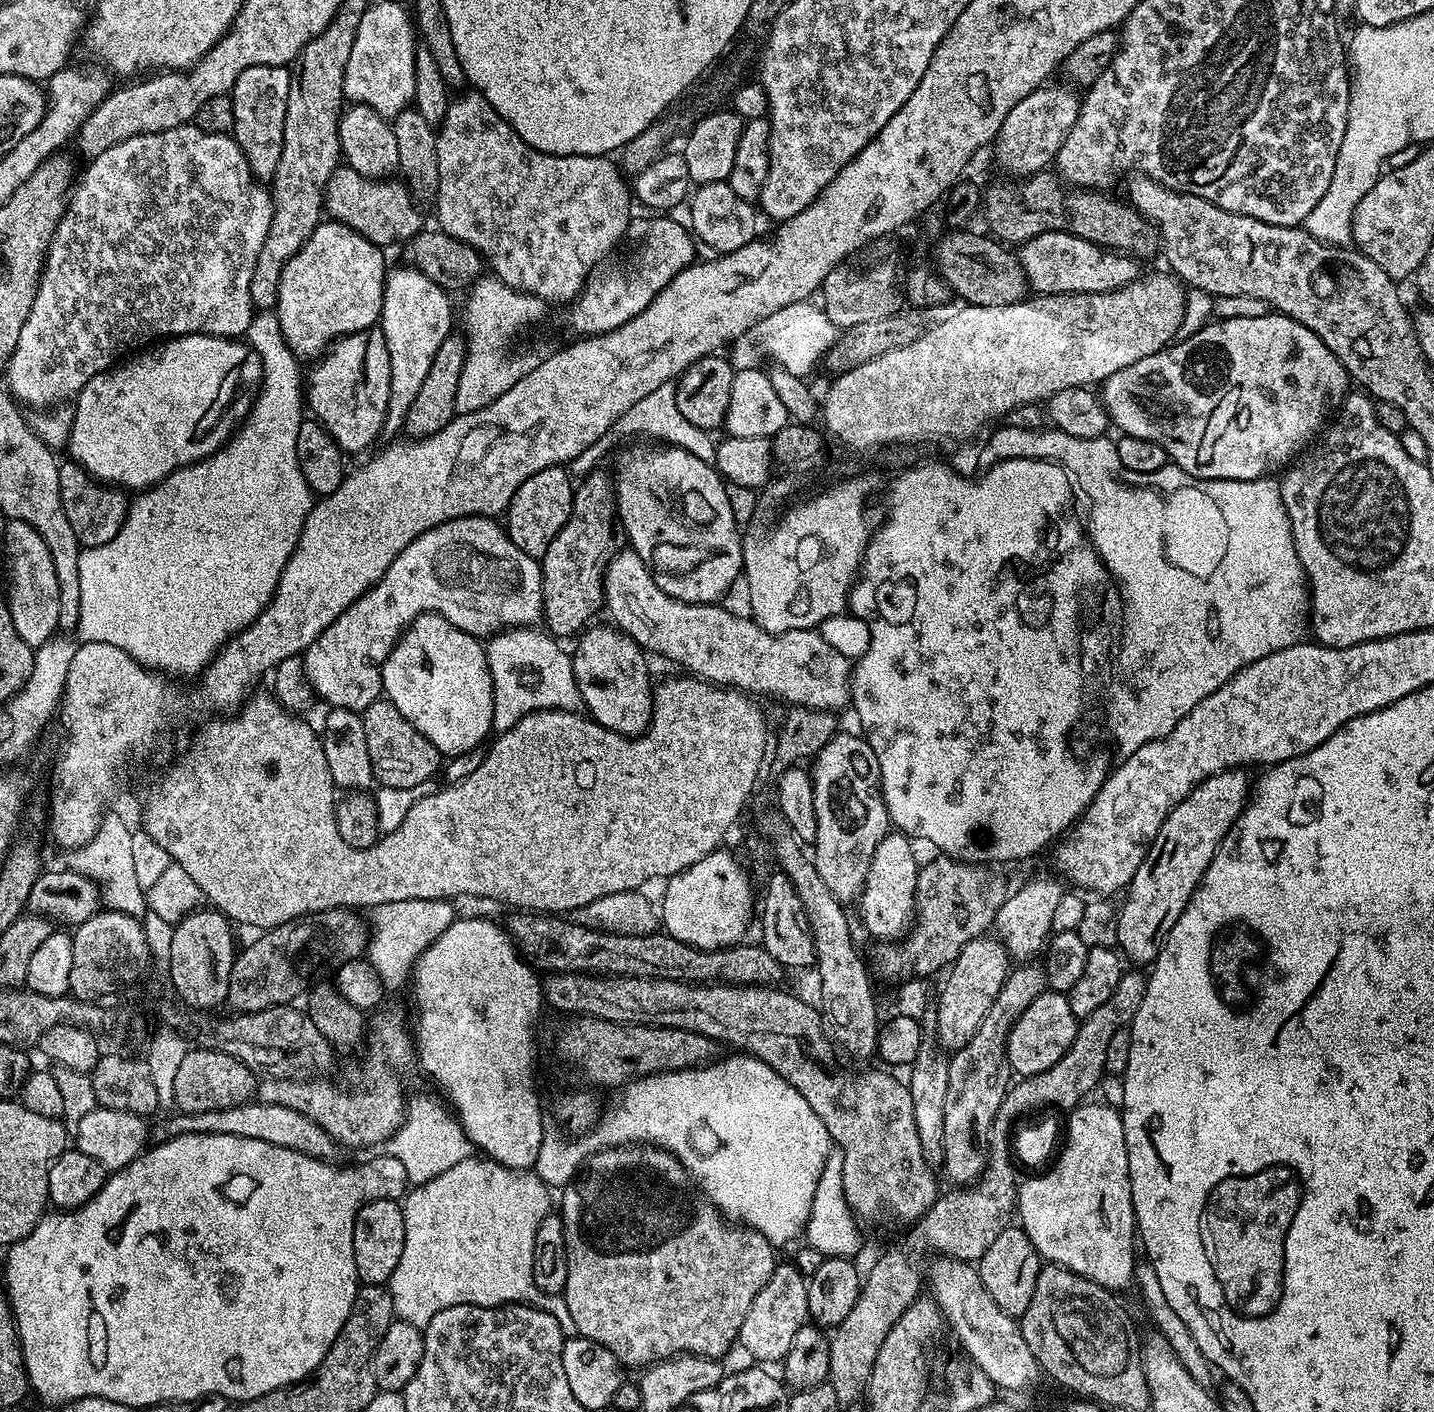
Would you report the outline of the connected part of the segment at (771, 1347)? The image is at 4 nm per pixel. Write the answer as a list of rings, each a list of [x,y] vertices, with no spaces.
[[[777,1263],[776,1273],[770,1278],[770,1282],[766,1282],[766,1286],[762,1286],[762,1290],[758,1290],[758,1298],[754,1298],[750,1311],[746,1314],[746,1322],[742,1322],[739,1347],[744,1347],[756,1362],[783,1361],[790,1345],[794,1343],[794,1334],[798,1334],[798,1330],[802,1330],[802,1326],[809,1323],[809,1320],[806,1276],[795,1263]]]

